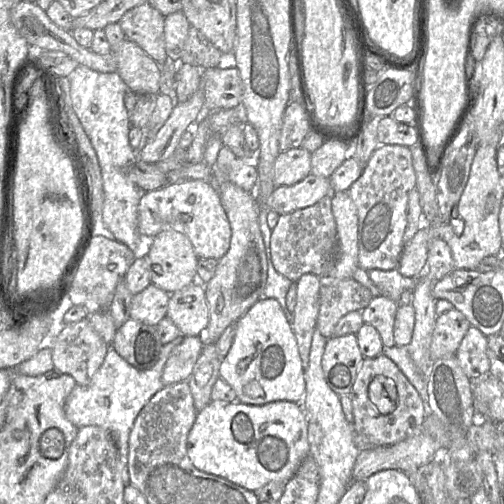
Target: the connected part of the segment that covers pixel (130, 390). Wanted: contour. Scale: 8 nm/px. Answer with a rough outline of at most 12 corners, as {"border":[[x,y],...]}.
{"border":[[180,334],[138,370],[108,345],[102,365],[65,401],[77,428],[98,426],[116,446],[124,485],[129,435],[164,387]]}

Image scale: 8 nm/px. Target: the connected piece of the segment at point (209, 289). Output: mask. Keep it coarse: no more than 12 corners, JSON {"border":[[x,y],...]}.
{"border":[[218,186],[228,251],[204,284],[215,343],[263,296],[267,258],[254,192]]}

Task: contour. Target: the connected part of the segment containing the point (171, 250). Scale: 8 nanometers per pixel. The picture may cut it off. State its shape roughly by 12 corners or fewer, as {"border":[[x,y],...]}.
{"border":[[157,234],[147,254],[151,283],[168,293],[197,280],[188,237]]}

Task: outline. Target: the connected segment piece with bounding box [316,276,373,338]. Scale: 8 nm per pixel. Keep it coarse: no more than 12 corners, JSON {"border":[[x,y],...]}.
{"border":[[320,277],[316,328],[334,335],[372,292],[353,278]]}

